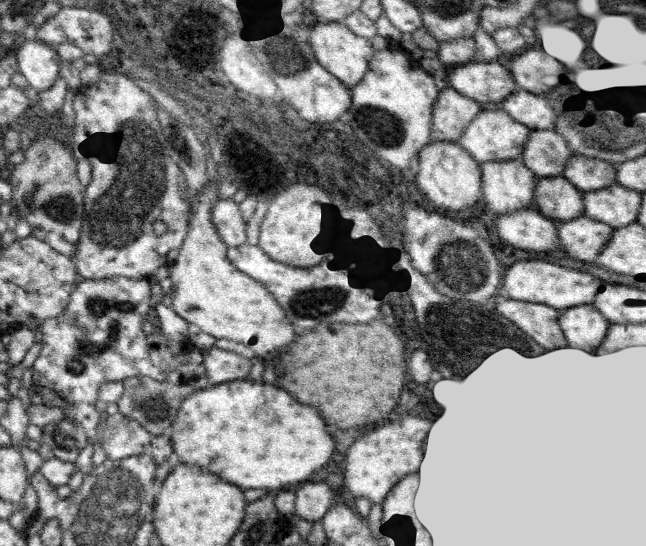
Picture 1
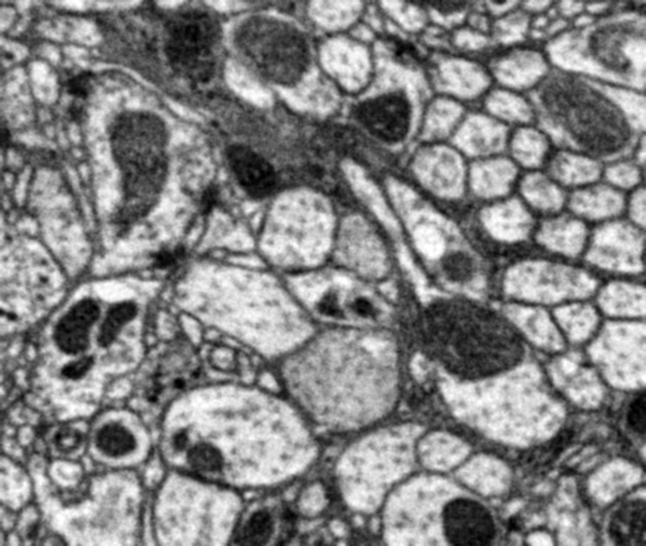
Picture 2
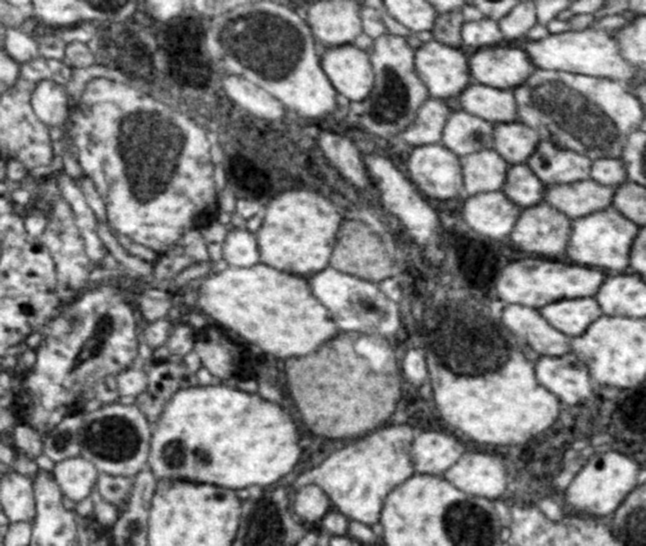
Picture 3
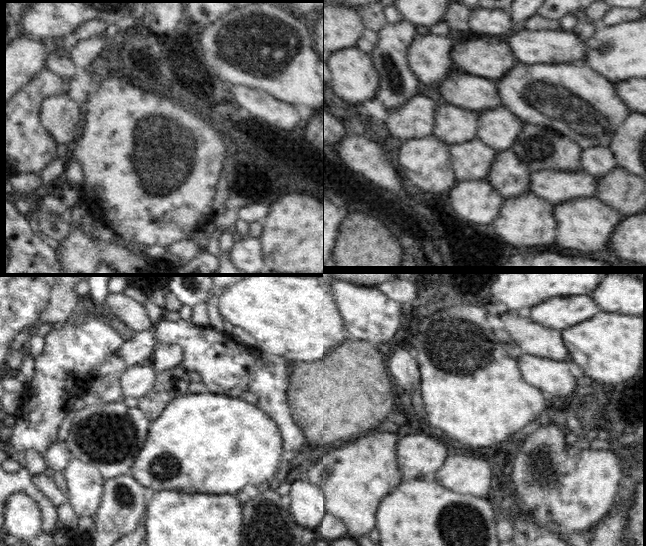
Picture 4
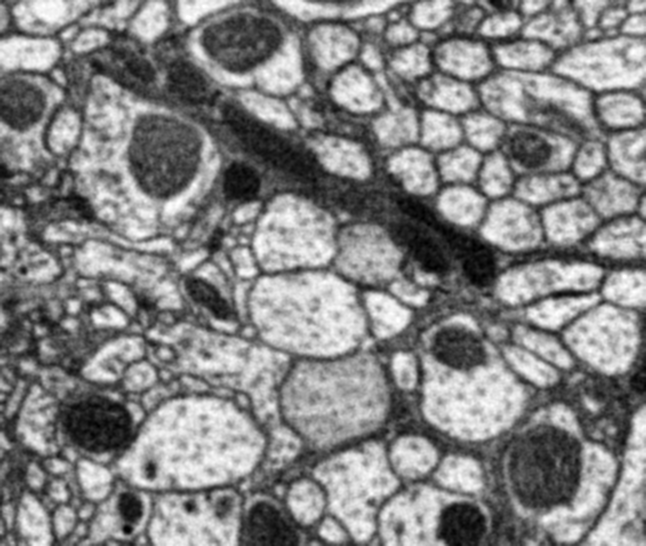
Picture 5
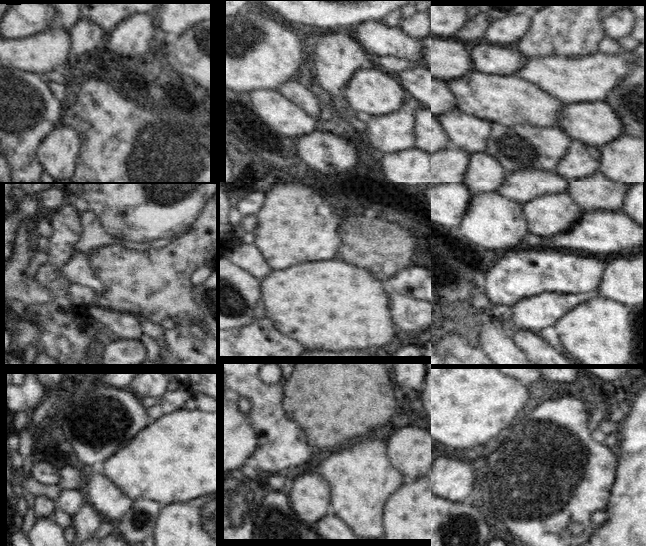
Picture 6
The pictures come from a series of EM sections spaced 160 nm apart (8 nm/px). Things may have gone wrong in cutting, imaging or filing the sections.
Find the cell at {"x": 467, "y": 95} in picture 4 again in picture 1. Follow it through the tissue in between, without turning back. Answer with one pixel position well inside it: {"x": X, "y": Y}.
{"x": 533, "y": 111}

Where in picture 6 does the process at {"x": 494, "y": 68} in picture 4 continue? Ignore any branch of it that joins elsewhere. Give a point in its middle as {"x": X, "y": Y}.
{"x": 440, "y": 58}

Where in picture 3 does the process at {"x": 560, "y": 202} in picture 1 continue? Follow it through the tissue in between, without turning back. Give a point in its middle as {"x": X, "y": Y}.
{"x": 522, "y": 186}

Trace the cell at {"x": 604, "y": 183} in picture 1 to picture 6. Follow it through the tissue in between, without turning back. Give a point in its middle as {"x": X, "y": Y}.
{"x": 518, "y": 147}

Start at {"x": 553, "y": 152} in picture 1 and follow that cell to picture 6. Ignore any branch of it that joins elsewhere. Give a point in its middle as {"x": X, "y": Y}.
{"x": 469, "y": 134}

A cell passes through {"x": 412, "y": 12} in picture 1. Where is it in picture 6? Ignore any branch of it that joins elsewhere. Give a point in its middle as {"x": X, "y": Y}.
{"x": 442, "y": 16}

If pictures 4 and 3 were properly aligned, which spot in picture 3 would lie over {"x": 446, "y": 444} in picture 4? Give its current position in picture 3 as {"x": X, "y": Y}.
{"x": 450, "y": 443}

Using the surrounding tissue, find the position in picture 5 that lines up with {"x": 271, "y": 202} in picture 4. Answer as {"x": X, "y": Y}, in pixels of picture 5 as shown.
{"x": 266, "y": 200}

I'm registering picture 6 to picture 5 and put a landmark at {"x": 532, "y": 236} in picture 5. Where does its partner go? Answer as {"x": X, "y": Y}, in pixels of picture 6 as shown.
{"x": 528, "y": 235}

